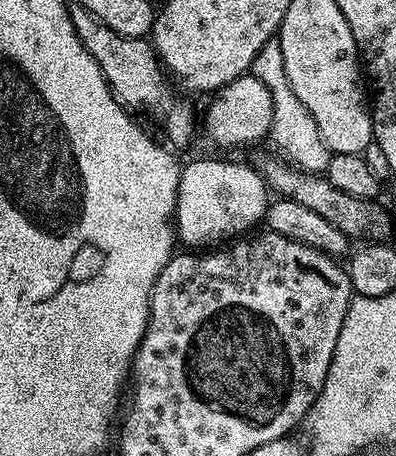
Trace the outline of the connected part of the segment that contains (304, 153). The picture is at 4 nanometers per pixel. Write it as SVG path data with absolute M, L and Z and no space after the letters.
M278 42L266 43L261 49L261 53L257 53L250 74L259 78L272 94L273 113L269 135L271 139L275 138L277 146L283 147L284 153L282 152L282 154L284 156L295 155L294 166L304 173L326 172L333 153L325 145L325 141L321 141L321 133L317 133L317 121L313 121L313 117L309 117L309 109L305 109L305 105L301 105L297 93L293 93L293 89L289 85L289 77L285 77L285 61L281 57Z

